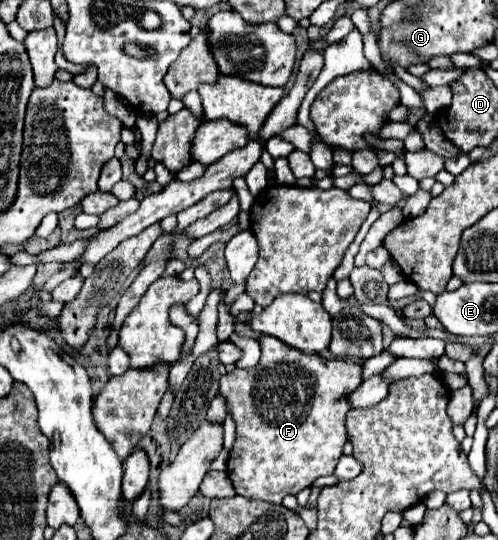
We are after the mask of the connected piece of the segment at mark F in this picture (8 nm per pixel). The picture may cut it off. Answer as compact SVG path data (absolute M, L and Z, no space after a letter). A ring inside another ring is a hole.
M265 334L259 336L259 346L261 360L257 366L249 370L237 368L221 376L219 394L225 398L227 414L237 426L227 474L239 496L281 504L287 494L299 494L317 478L335 472L343 444L347 442L345 414L351 410L347 396L363 382L363 366L345 360L327 360L319 354L301 354L301 350L289 350L289 346Z

